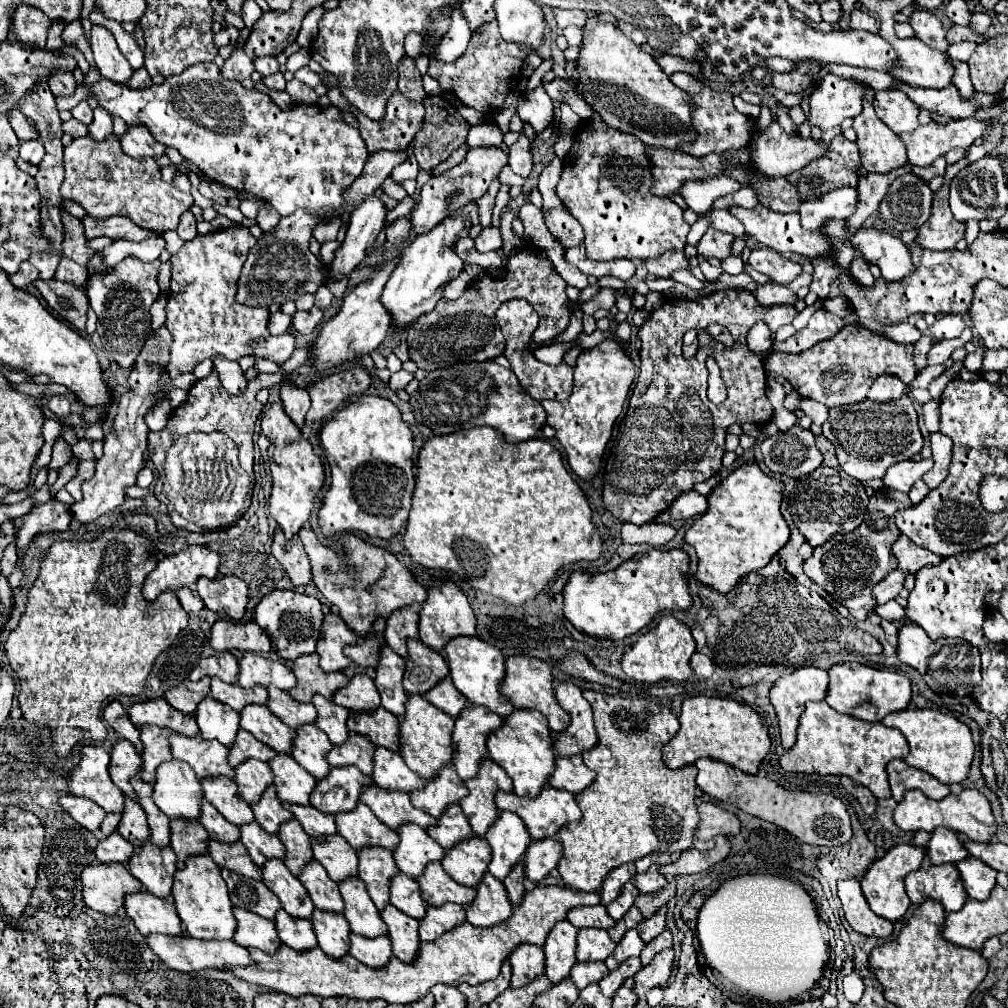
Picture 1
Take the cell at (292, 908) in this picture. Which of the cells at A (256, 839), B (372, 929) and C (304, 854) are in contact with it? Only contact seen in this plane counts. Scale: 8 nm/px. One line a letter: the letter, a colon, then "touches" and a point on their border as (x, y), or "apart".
A: touches (269, 859)
B: apart
C: touches (288, 868)

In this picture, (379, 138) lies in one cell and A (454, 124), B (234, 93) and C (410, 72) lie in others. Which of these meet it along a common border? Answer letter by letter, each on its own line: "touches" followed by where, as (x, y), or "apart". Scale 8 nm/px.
A: touches (421, 125)
B: touches (363, 141)
C: touches (408, 98)

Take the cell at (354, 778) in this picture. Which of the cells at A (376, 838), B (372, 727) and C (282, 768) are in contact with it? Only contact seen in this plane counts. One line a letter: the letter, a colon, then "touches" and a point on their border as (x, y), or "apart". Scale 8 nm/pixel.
A: touches (350, 810)
B: apart
C: touches (310, 792)

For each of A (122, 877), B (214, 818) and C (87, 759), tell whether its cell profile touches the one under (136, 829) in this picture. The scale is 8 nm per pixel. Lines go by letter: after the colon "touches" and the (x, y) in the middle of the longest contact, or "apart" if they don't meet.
A: apart
B: apart
C: touches (123, 804)

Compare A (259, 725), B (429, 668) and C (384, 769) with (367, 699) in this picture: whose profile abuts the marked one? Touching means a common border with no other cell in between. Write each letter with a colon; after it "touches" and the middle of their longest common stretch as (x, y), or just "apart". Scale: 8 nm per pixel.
A: apart
B: apart
C: apart

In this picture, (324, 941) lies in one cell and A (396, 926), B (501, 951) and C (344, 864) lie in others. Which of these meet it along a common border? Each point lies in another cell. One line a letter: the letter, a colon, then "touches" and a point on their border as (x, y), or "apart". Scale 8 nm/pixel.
A: apart
B: touches (330, 955)
C: apart

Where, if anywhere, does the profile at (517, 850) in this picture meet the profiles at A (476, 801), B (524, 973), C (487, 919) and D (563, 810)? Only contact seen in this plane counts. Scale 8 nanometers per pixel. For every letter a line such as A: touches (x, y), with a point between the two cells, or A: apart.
A: touches (492, 823)
B: apart
C: touches (494, 876)
D: touches (521, 818)

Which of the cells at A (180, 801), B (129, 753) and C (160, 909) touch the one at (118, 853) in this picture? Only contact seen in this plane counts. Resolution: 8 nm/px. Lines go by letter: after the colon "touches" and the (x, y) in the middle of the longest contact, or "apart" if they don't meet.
A: apart
B: apart
C: apart

